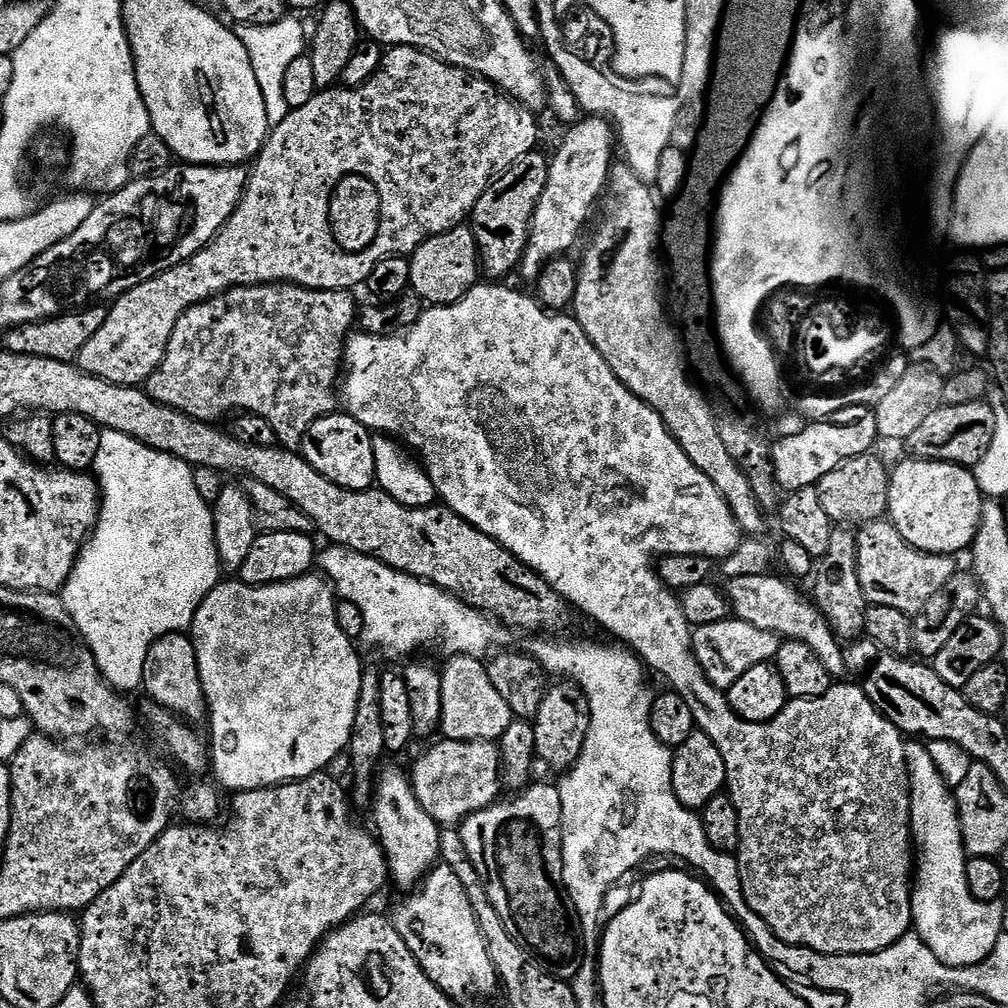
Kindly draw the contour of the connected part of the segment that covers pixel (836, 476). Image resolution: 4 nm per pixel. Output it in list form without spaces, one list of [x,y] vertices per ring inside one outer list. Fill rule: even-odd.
[[[861,454],[845,462],[838,470],[826,474],[826,478],[820,480],[814,491],[829,525],[872,524],[888,511],[889,479],[890,472],[874,457]]]

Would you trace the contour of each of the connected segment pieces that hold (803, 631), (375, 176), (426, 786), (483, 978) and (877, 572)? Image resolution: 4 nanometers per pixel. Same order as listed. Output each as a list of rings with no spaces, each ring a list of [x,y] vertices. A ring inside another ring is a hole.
[[[747,576],[741,580],[732,578],[727,581],[726,601],[731,615],[742,623],[749,623],[758,631],[771,632],[776,638],[783,638],[788,642],[799,642],[805,648],[811,649],[821,662],[826,662],[828,675],[840,678],[845,675],[845,653],[840,650],[841,643],[833,636],[824,616],[811,599],[799,596],[783,579],[768,580],[763,576]]]
[[[389,47],[381,55],[379,68],[365,84],[357,88],[333,86],[317,91],[316,95],[310,98],[310,102],[306,102],[306,106],[291,109],[285,120],[269,131],[263,146],[260,147],[259,152],[251,161],[248,182],[244,186],[244,194],[240,197],[240,203],[232,209],[232,213],[224,221],[224,225],[216,233],[215,238],[186,262],[182,262],[154,278],[139,281],[133,288],[119,293],[115,297],[116,305],[111,305],[108,308],[108,317],[106,322],[102,322],[98,334],[94,334],[94,338],[90,338],[90,342],[86,342],[86,346],[82,346],[78,357],[78,367],[81,371],[102,378],[111,384],[143,385],[150,378],[150,374],[154,374],[154,370],[162,362],[166,346],[170,340],[170,334],[174,330],[178,318],[182,318],[182,314],[186,314],[186,310],[190,310],[194,305],[201,304],[203,300],[210,300],[213,296],[219,296],[220,293],[227,292],[230,288],[241,288],[251,284],[296,284],[300,288],[334,290],[335,292],[356,290],[356,287],[359,289],[365,283],[365,280],[370,278],[371,271],[379,263],[376,258],[366,258],[366,252],[364,254],[354,252],[352,256],[340,254],[340,252],[332,254],[332,244],[330,244],[328,230],[326,230],[326,222],[332,222],[334,194],[346,180],[366,182],[372,188],[374,196],[376,196],[376,236],[372,236],[374,252],[383,259],[389,256],[407,257],[419,244],[426,242],[426,238],[437,236],[463,225],[469,219],[478,198],[482,198],[482,194],[488,189],[488,185],[501,172],[504,172],[510,166],[514,166],[514,162],[518,162],[518,158],[522,158],[527,152],[533,151],[536,147],[535,118],[524,113],[516,105],[516,102],[507,95],[498,94],[496,86],[491,81],[481,80],[471,72],[463,72],[460,68],[454,68],[444,63],[443,60],[438,60],[435,56],[429,55],[428,52],[421,52],[418,48]]]
[[[441,739],[440,744],[433,746],[429,752],[424,752],[416,760],[416,765],[410,768],[410,779],[412,790],[422,810],[430,814],[437,824],[447,826],[459,825],[467,816],[473,816],[478,810],[489,808],[497,803],[500,790],[502,791],[501,781],[501,756],[499,747],[495,743],[486,740],[446,740]]]
[[[437,863],[436,867],[424,877],[422,883],[393,912],[390,919],[402,934],[406,946],[410,946],[410,954],[422,966],[422,970],[446,995],[457,1002],[463,1000],[484,1000],[492,996],[500,988],[500,979],[496,976],[494,964],[490,962],[490,954],[486,954],[486,942],[482,942],[482,930],[478,930],[478,918],[474,918],[474,910],[470,906],[470,898],[466,898],[466,889],[454,874],[452,864]]]
[[[863,540],[856,545],[856,570],[858,586],[863,596],[863,603],[876,610],[896,612],[905,618],[915,618],[920,611],[938,594],[953,575],[952,568],[947,561],[940,558],[927,558],[917,554],[899,543],[891,544],[888,540]]]

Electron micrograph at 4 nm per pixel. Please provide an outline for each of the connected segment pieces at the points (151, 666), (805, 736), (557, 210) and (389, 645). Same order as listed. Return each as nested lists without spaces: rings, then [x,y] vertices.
[[[175,632],[158,638],[150,646],[144,663],[143,691],[148,691],[153,705],[167,708],[185,721],[203,721],[206,716],[204,691],[198,674],[198,658],[192,645],[191,635]]]
[[[478,282],[458,302],[429,307],[403,334],[349,335],[342,353],[342,368],[346,373],[342,380],[342,404],[348,407],[345,408],[347,415],[366,426],[369,432],[395,438],[407,445],[427,472],[443,507],[461,516],[470,526],[482,530],[482,534],[497,540],[507,552],[514,554],[514,558],[538,573],[575,611],[577,608],[593,616],[606,631],[621,636],[625,645],[636,644],[635,655],[651,671],[653,668],[658,675],[665,676],[672,683],[669,684],[671,691],[677,692],[686,706],[690,706],[697,729],[705,732],[710,742],[714,742],[718,748],[718,754],[722,754],[728,779],[726,795],[734,802],[734,810],[738,812],[740,846],[735,857],[740,863],[744,900],[752,913],[762,918],[764,925],[781,942],[809,948],[824,956],[871,956],[874,952],[894,946],[902,937],[909,935],[913,927],[910,883],[914,876],[912,791],[908,785],[905,737],[876,712],[864,697],[863,690],[852,682],[837,683],[826,694],[813,700],[789,699],[783,710],[765,724],[751,724],[734,714],[728,705],[727,695],[713,687],[704,676],[695,654],[691,652],[693,629],[680,612],[677,593],[664,587],[654,571],[654,560],[652,564],[652,555],[656,555],[656,558],[704,556],[711,562],[720,562],[731,556],[742,542],[732,511],[718,495],[716,487],[687,460],[686,454],[667,432],[659,414],[624,389],[607,369],[606,363],[571,315],[553,314],[541,307],[531,295],[523,296],[500,284],[503,283]]]
[[[584,118],[573,123],[567,130],[569,132],[565,134],[564,141],[548,160],[546,186],[538,198],[536,209],[532,211],[532,222],[528,226],[528,235],[518,261],[518,272],[528,282],[535,281],[537,274],[551,260],[571,253],[592,203],[595,205],[605,191],[608,168],[604,164],[611,162],[612,152],[614,156],[614,132],[607,119]]]
[[[328,546],[325,549],[318,556],[323,579],[328,581],[340,600],[349,600],[358,606],[364,619],[362,644],[368,648],[380,647],[386,659],[400,660],[419,648],[432,648],[435,644],[448,658],[484,658],[497,647],[501,629],[485,613],[461,603],[456,596],[425,580],[388,568],[372,556],[358,554],[349,548]]]

